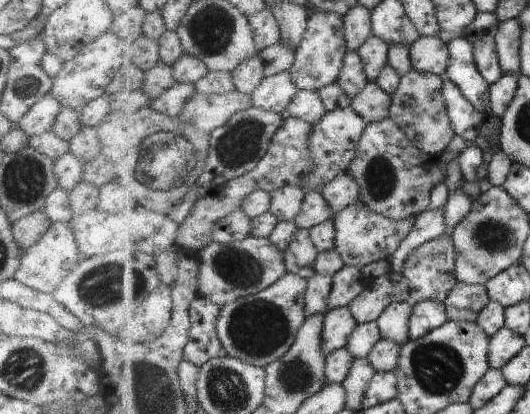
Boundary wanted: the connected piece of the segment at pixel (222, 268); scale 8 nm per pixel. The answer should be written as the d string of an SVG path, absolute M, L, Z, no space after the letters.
M249 235L245 240L235 241L231 244L221 244L213 242L198 255L200 259L200 294L205 298L211 298L225 307L241 297L252 296L267 290L276 282L279 282L288 273L286 265L286 254L283 254L277 244L273 244L271 239Z

